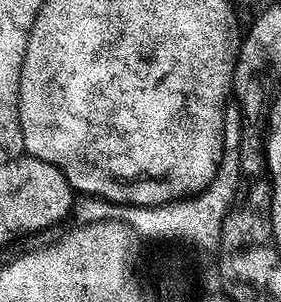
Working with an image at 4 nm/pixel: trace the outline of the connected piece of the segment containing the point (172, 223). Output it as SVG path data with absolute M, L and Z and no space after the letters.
M226 110L223 117L223 157L217 166L215 177L211 185L205 191L200 191L198 195L190 195L187 199L179 199L175 203L164 203L158 207L126 207L124 205L114 205L106 203L105 200L96 197L77 197L73 201L72 218L80 226L95 226L101 221L119 218L127 225L135 229L139 237L145 235L158 235L165 239L168 235L174 235L177 239L182 239L185 245L206 244L211 245L214 239L221 239L223 221L227 217L230 207L233 206L239 188L243 183L241 174L241 124L243 116L240 110Z

